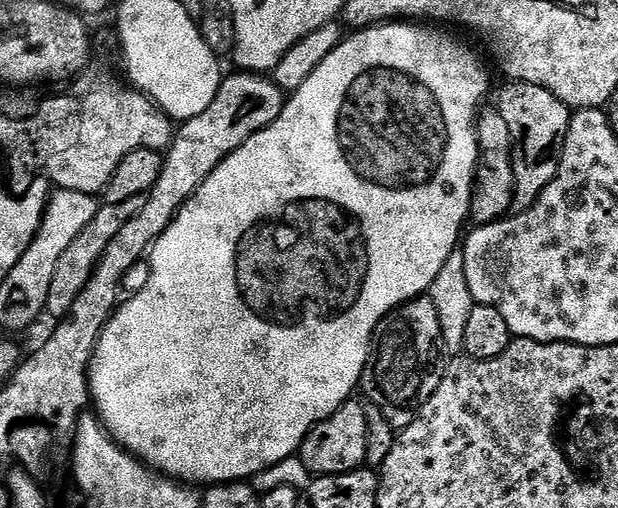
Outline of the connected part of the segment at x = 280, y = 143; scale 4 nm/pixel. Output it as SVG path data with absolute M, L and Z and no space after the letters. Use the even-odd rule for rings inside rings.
M388 22L386 24L374 24L372 28L361 28L350 33L343 38L332 50L328 57L311 74L309 78L302 82L298 89L292 91L286 97L283 109L279 117L273 121L265 130L253 134L249 142L245 142L229 158L201 182L199 189L194 192L183 204L183 208L175 216L175 221L161 234L155 241L150 253L151 273L147 276L147 281L143 284L143 289L132 298L131 301L120 303L111 321L103 327L99 333L99 345L95 347L95 357L91 360L91 399L94 411L103 422L103 427L107 429L108 436L116 444L138 456L140 460L149 468L187 486L210 486L213 484L233 484L236 482L250 481L252 476L261 474L269 470L269 466L277 466L285 458L296 455L299 448L305 442L309 430L313 430L315 424L321 423L325 418L329 418L341 407L346 400L352 399L356 395L363 379L363 371L367 365L367 355L371 353L371 338L375 335L375 327L394 310L405 302L416 300L417 297L430 293L433 282L437 274L441 274L441 266L445 266L445 261L449 259L449 254L457 251L461 244L461 237L464 235L465 227L471 214L471 196L475 193L475 174L481 167L479 159L479 130L477 127L477 117L480 115L481 107L479 103L487 96L487 72L483 69L483 64L479 61L479 56L473 49L467 48L463 40L458 40L455 36L450 36L442 27L424 26L419 22Z

